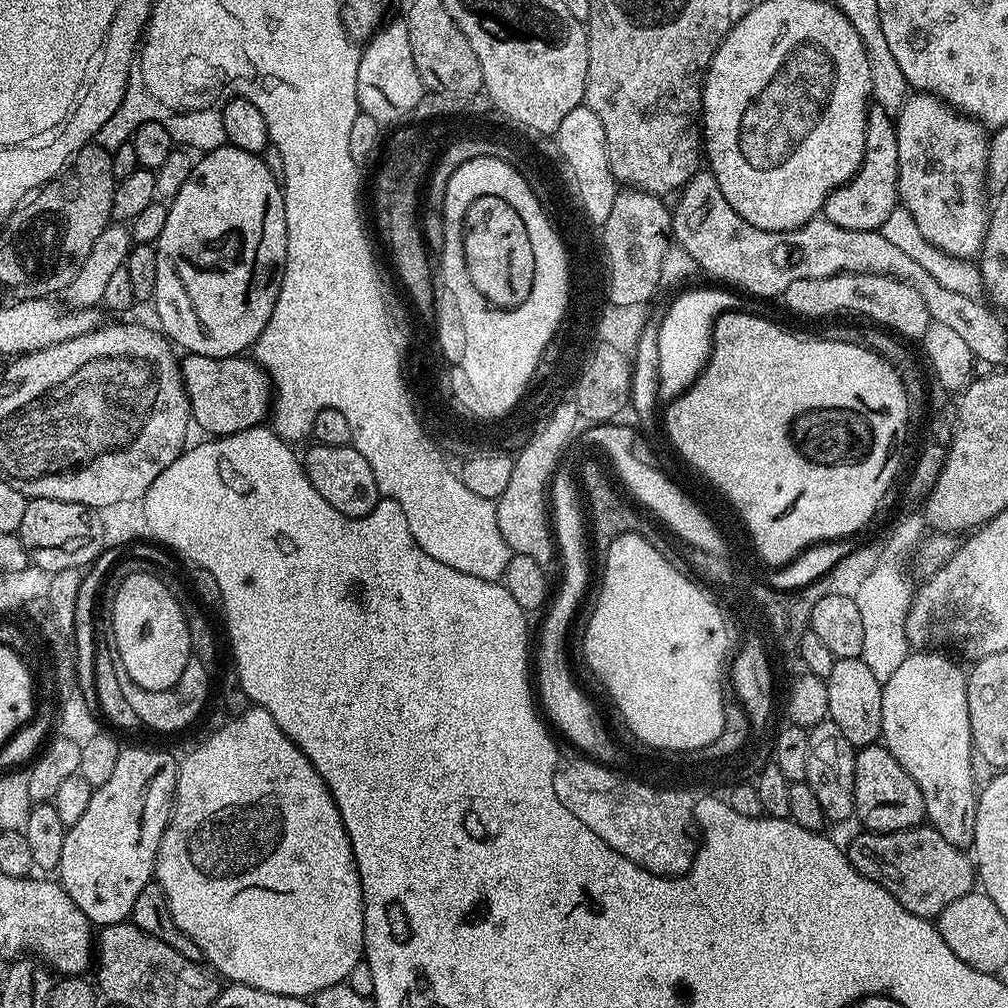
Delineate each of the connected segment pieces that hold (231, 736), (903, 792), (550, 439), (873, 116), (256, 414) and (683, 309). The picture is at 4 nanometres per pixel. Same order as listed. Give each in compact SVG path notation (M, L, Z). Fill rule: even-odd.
M250 706L240 716L232 716L229 721L205 744L198 745L185 760L179 761L172 815L168 818L164 836L160 840L154 880L162 886L170 902L170 914L174 914L174 922L178 922L180 929L191 940L198 942L198 950L202 950L204 960L225 981L266 990L270 994L312 998L316 993L326 990L326 986L345 983L350 970L361 963L364 955L364 899L360 872L356 868L356 859L338 806L328 792L326 782L308 761L306 754L302 754L300 747L283 732L278 722L274 722L274 718L270 718L264 708Z
M879 743L862 748L856 754L856 777L854 778L855 819L864 823L863 827L869 832L897 832L907 828L915 828L925 819L924 799L922 790L918 790L918 782L906 774L906 770L897 762L888 749Z
M557 403L543 426L536 431L534 438L525 448L515 453L510 483L502 490L499 500L495 501L498 514L498 530L502 530L502 538L506 538L508 547L513 553L526 558L534 558L534 562L548 566L554 560L553 521L550 519L550 485L553 473L561 463L560 455L564 447L572 440L576 432L576 424L581 423L580 411L575 403Z
M872 106L868 110L866 138L864 139L864 157L860 169L828 195L824 201L822 214L834 226L842 230L874 232L880 229L882 222L898 206L896 179L898 178L898 134L896 121L882 107Z
M188 354L179 361L179 365L180 378L192 407L192 420L204 434L212 438L232 436L235 432L265 423L274 393L268 373L255 359L239 355L219 360L202 354Z
M690 290L676 297L665 316L661 317L658 334L658 395L664 402L677 399L696 380L712 353L713 330L716 319L728 311L757 315L760 308L755 299L730 290Z

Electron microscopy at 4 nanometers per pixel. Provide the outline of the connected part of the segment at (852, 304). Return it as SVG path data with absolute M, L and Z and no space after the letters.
M841 272L838 276L827 276L817 280L799 280L785 290L782 300L783 303L788 303L790 311L797 312L800 316L828 316L831 312L861 312L862 315L872 319L869 321L901 337L922 338L930 323L926 302L913 284L903 278L876 276L872 272Z

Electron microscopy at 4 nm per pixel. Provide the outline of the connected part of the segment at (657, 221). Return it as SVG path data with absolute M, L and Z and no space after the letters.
M620 190L617 191L616 197L614 198L614 210L610 210L610 218L606 218L606 222L602 225L602 244L607 246L609 255L612 255L613 265L613 287L612 287L612 298L614 301L619 301L620 304L632 304L636 303L636 300L643 300L645 303L649 303L653 299L656 292L656 288L661 287L660 275L662 274L662 258L666 258L670 251L670 208L669 205L664 205L659 195L651 192L638 192L635 190Z

